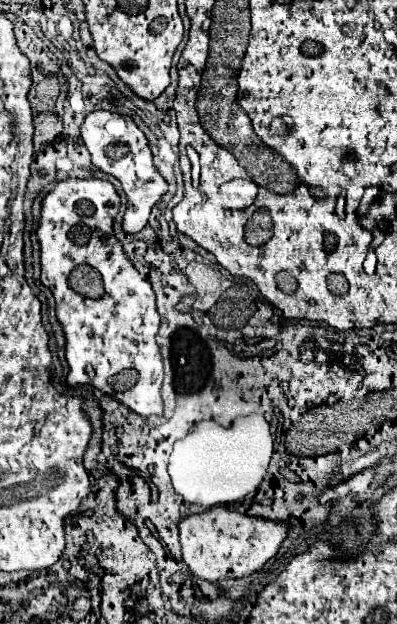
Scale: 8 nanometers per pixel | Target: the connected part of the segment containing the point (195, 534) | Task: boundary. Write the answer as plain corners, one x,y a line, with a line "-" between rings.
212,507
204,513
190,515
180,523
180,543
182,543
184,563
192,569
196,577
202,577
206,581
236,579
258,571
270,557
276,555
286,535
288,535
288,523
248,517
238,511
230,511
226,507

